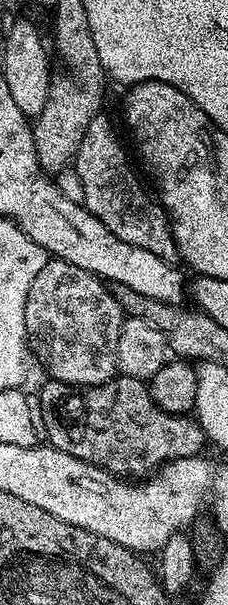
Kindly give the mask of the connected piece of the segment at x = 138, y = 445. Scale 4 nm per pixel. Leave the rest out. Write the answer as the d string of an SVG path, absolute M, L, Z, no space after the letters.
M116 375L100 385L44 382L37 409L49 444L85 463L108 469L116 477L146 479L162 465L204 452L205 434L198 420L157 407L146 380Z

